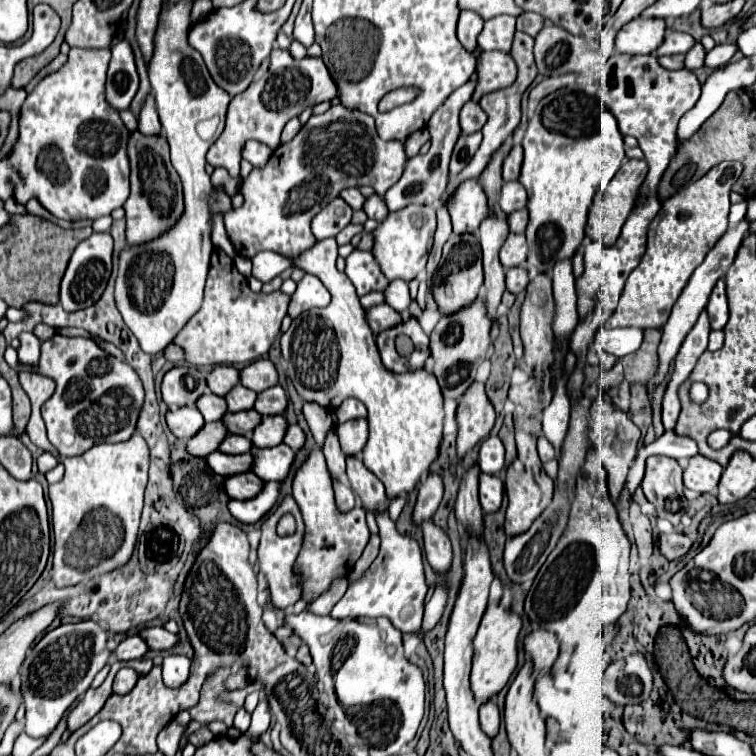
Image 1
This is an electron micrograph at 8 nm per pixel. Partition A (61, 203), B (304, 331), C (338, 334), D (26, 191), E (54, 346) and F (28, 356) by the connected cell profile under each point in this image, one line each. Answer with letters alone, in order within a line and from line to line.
A D
B C
E
F

